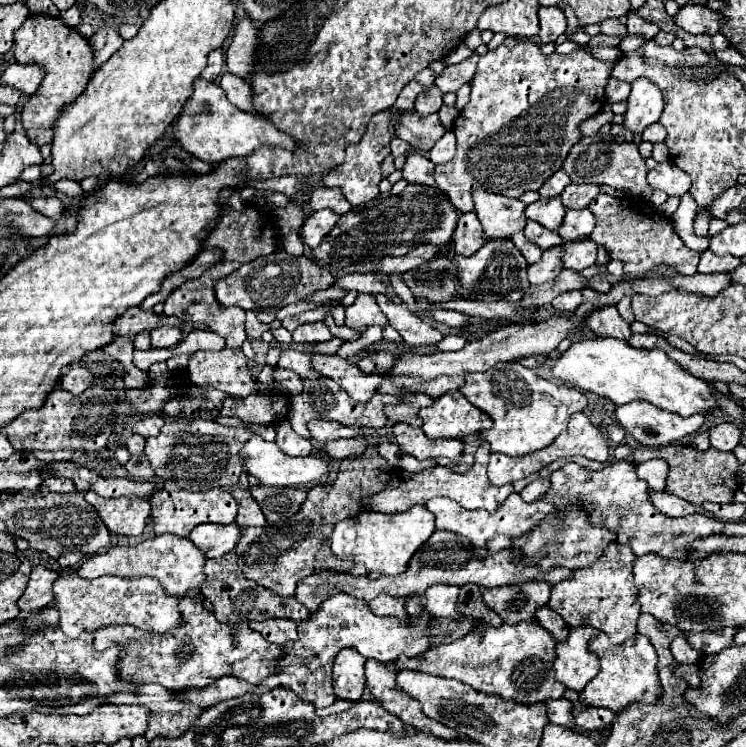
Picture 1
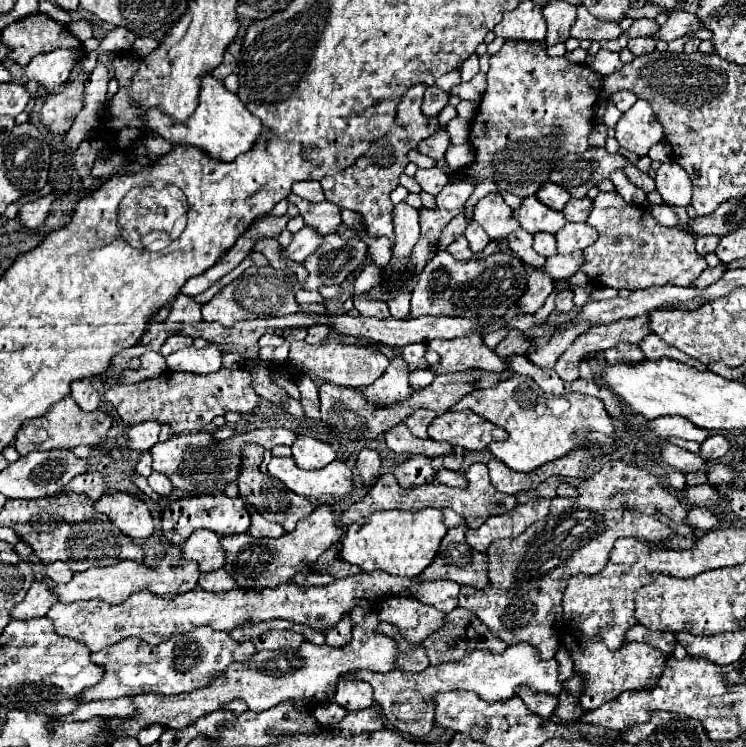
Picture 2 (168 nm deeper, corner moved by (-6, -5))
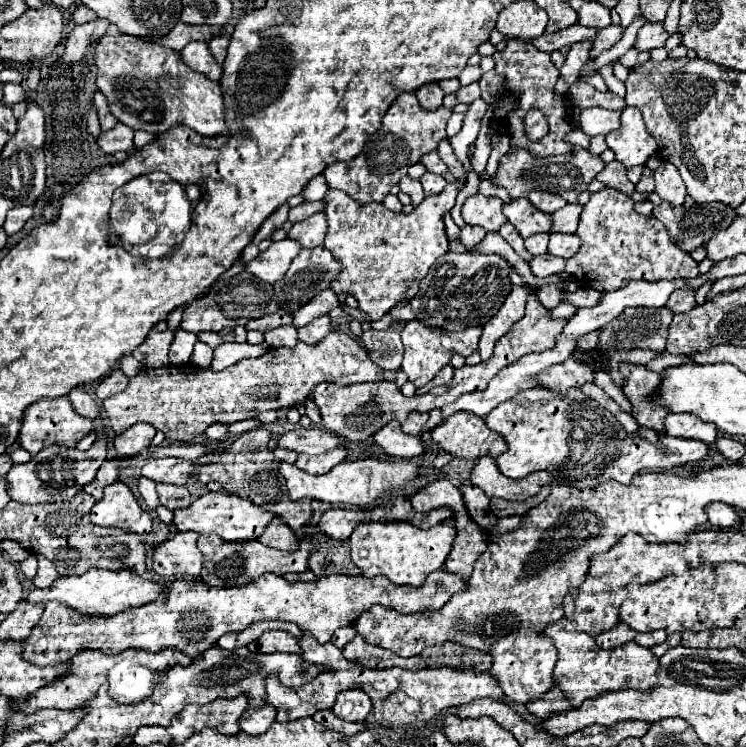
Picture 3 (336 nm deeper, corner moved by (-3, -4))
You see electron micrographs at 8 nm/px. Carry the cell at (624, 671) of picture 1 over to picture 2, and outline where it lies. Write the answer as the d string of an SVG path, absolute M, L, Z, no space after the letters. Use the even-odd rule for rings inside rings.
M568 630L562 636L562 644L570 650L574 658L574 670L584 674L584 696L580 696L582 708L594 710L600 708L604 702L610 702L612 698L620 696L624 690L640 692L640 690L652 690L658 684L658 678L662 676L666 656L654 650L652 646L628 642L622 646L622 650L608 650L608 646L602 642L602 638L590 638L586 634L578 634L576 630Z

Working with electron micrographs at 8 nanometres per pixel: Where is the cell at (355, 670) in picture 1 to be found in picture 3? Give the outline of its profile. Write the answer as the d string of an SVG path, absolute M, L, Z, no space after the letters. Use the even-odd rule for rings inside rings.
M353 689L353 691L347 691L347 693L339 693L337 703L333 707L333 713L339 719L353 721L353 723L363 723L365 717L369 715L369 711L371 711L371 701L369 701L367 693L359 691L359 689Z

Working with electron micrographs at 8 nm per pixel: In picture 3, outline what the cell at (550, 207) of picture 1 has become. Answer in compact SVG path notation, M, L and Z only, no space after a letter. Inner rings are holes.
M525 197L513 199L509 205L503 207L503 213L525 239L537 233L547 233L551 227L551 215L535 209Z

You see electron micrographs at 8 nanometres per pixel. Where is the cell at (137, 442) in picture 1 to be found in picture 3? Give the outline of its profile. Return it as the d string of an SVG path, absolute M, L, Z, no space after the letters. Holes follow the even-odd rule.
M145 477L139 479L139 491L141 491L141 497L147 505L149 511L155 511L159 507L159 495L155 491L155 483L153 481L147 481Z

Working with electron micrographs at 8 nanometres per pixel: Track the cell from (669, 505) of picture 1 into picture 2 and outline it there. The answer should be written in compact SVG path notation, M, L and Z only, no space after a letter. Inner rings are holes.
M690 508L686 514L686 522L698 530L710 530L710 528L718 526L720 518L716 516L716 512L712 508Z

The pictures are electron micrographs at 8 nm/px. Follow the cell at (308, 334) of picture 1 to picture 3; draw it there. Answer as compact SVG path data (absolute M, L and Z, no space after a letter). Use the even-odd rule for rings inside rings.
M321 315L317 319L313 319L311 323L307 323L305 327L297 329L299 331L299 339L303 343L313 345L315 341L321 341L329 331L331 331L331 323L329 323L329 315Z

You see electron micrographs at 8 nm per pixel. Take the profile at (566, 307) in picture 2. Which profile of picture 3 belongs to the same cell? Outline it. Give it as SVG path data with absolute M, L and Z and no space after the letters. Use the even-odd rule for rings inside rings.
M543 285L539 291L537 291L537 297L541 301L543 307L547 309L553 309L559 305L559 297L561 297L561 289L557 285Z

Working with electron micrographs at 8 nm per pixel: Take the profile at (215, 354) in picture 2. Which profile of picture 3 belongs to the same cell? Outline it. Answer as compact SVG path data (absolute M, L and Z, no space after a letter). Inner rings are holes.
M223 343L215 349L215 357L211 363L211 369L221 369L221 367L231 367L239 363L239 359L249 359L249 357L259 357L267 351L269 347L265 343L259 345L249 345L249 343Z

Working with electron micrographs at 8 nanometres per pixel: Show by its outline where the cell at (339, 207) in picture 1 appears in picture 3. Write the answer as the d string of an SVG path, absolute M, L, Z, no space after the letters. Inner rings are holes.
M315 213L305 221L295 223L287 237L295 239L303 249L313 249L323 243L325 233L327 233L327 219L323 217L323 213Z

